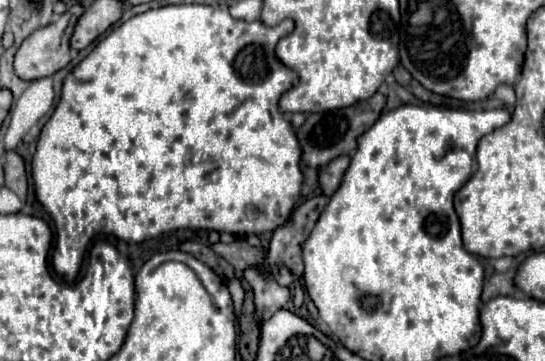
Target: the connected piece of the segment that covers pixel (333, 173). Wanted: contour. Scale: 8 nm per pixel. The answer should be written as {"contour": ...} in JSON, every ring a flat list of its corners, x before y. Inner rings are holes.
{"contour":[[339,156,333,162,329,162,327,168,321,170,319,182,321,182,321,188,323,188,325,196,331,196,333,192,337,192,337,188,341,186,341,180,343,180,343,174,345,174,347,166,349,166,349,156]]}

